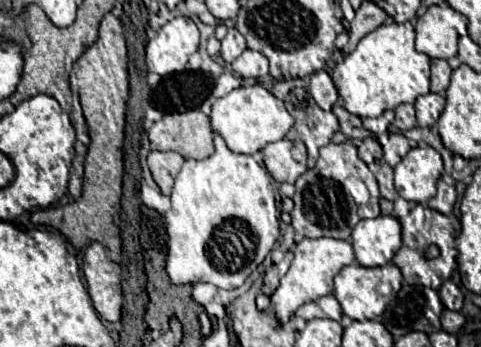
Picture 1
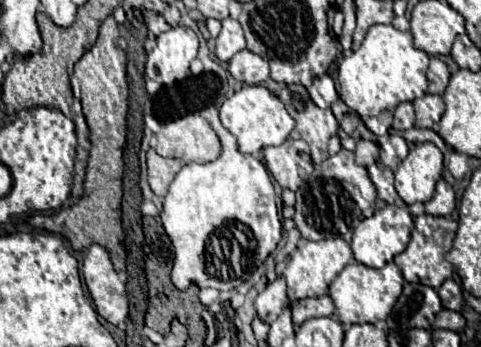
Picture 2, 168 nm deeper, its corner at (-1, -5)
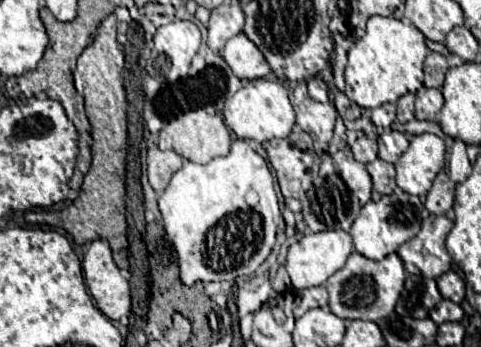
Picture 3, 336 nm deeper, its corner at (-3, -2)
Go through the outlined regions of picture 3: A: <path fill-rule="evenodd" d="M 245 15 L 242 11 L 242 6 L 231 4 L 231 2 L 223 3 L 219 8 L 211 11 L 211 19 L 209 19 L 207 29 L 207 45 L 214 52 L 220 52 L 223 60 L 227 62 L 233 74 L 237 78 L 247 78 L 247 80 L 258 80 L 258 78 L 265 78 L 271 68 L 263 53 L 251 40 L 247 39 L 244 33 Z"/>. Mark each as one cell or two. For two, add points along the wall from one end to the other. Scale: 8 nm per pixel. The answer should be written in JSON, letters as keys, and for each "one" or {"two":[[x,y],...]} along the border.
{"A":{"two":[[243,33],[233,35],[220,51]]}}

